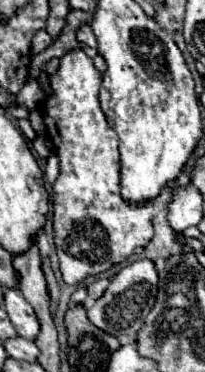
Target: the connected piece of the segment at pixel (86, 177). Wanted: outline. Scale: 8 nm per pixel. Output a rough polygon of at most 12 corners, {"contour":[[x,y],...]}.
{"contour":[[82,50],[48,78],[54,242],[66,284],[154,234],[120,196],[118,136]]}

